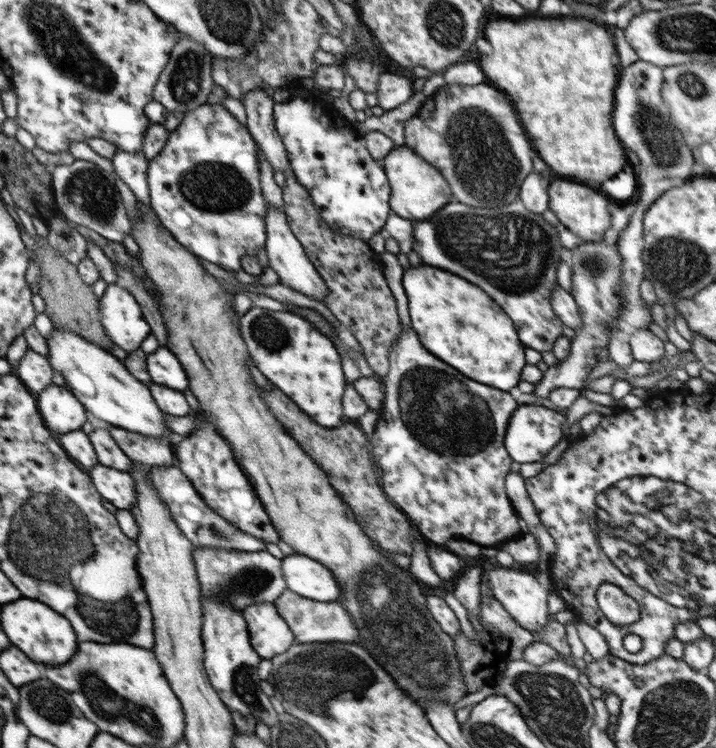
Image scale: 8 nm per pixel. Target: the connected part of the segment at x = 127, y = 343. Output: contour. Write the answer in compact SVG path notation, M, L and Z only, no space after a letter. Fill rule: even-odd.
M110 284L99 299L103 329L122 350L134 352L151 334L135 296L119 285Z

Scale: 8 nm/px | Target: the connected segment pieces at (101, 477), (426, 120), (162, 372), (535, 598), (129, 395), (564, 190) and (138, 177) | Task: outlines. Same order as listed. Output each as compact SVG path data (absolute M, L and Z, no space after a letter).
M98 463L87 470L102 498L106 498L118 509L132 510L137 502L135 480L130 473L116 470Z
M488 82L475 84L474 86L445 83L436 93L427 96L419 108L419 111L405 122L404 133L406 140L404 146L412 149L414 153L418 154L424 161L434 166L442 176L444 176L450 185L453 200L460 202L461 204L473 208L502 208L519 199L518 190L520 190L520 184L522 184L522 180L524 180L524 178L532 172L532 168L534 168L532 158L530 158L530 150L532 150L532 146L530 146L530 142L528 142L528 138L526 138L526 134L524 134L524 130L522 130L522 126L520 126L520 122L518 122L518 118L516 118L514 106L508 104L506 96L507 95L503 91L497 89Z
M161 346L156 352L147 354L146 362L152 382L178 391L189 388L188 375L170 349Z
M498 566L492 570L491 568L486 570L486 574L489 576L489 586L495 599L500 601L506 612L512 616L512 619L521 628L528 630L532 634L534 642L544 643L542 641L542 636L544 636L542 632L544 632L544 626L549 622L547 602L548 593L552 591L551 573L546 570L540 570L538 575L534 576L531 573Z
M54 326L47 340L48 360L54 371L63 374L66 387L100 421L125 428L152 438L167 438L172 447L176 447L182 436L178 436L164 424L164 412L160 410L149 387L139 381L124 366L124 363L111 352L84 340L69 328Z
M554 180L548 188L549 208L560 220L563 228L568 228L577 234L583 241L602 241L606 230L610 228L610 212L608 212L608 198L594 192L588 186L574 184L574 182L564 182L564 180Z
M116 152L112 159L114 175L118 176L140 203L150 208L150 194L148 194L148 160L143 152Z

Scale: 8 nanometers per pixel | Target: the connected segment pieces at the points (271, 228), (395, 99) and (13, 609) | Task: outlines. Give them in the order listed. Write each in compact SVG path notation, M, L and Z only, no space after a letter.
M266 202L266 228L267 241L265 250L270 268L272 268L272 271L279 277L279 284L298 290L298 292L310 296L312 300L323 302L329 293L328 287L326 283L324 283L324 280L320 278L320 274L316 272L316 268L311 264L301 242L291 231L284 208L278 209L278 207L274 207L274 205L270 205Z
M382 72L375 93L378 106L385 111L391 111L393 108L404 104L413 95L412 84L410 84L410 80L402 78L402 76Z
M16 600L12 604L2 606L2 628L8 632L8 638L12 644L16 644L30 660L38 664L48 664L48 666L58 666L66 664L78 650L78 638L70 622L54 612L50 606L38 602L38 600Z

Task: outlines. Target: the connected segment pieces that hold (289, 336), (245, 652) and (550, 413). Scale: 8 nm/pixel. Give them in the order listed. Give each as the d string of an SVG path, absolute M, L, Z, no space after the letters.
M252 307L241 315L239 331L256 368L296 402L314 423L336 428L345 422L343 404L340 404L346 386L341 356L334 342L314 324L289 311Z
M202 596L201 605L203 665L212 688L232 712L252 716L256 722L264 722L270 729L278 725L279 714L272 707L270 697L261 690L257 666L262 658L250 643L250 632L243 613L211 596Z
M540 404L520 405L512 414L504 437L505 448L510 458L520 464L542 461L552 447L565 438L562 425L566 420L566 416Z

